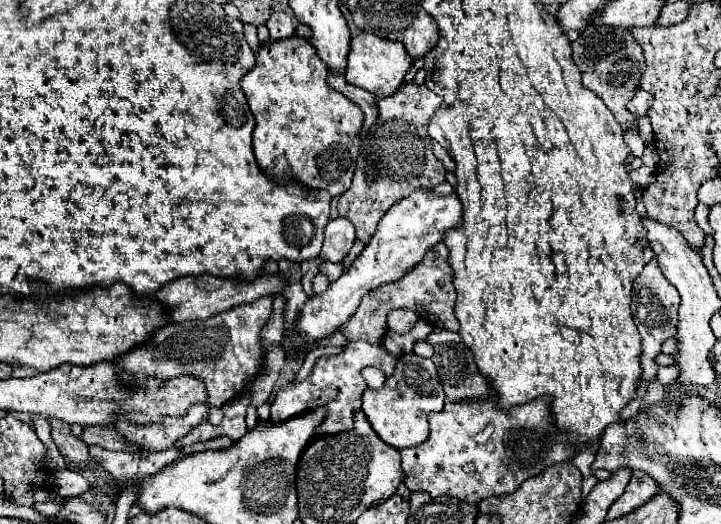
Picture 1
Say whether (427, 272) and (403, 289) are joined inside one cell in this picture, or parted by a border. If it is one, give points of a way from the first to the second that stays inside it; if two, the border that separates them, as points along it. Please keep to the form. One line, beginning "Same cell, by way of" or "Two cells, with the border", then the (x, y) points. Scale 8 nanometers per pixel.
Same cell, by way of (416, 279)

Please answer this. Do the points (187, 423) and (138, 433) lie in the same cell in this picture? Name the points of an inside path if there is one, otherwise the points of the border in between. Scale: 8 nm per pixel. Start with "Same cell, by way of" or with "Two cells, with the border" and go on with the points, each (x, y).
Same cell, by way of (158, 440), (143, 430)

